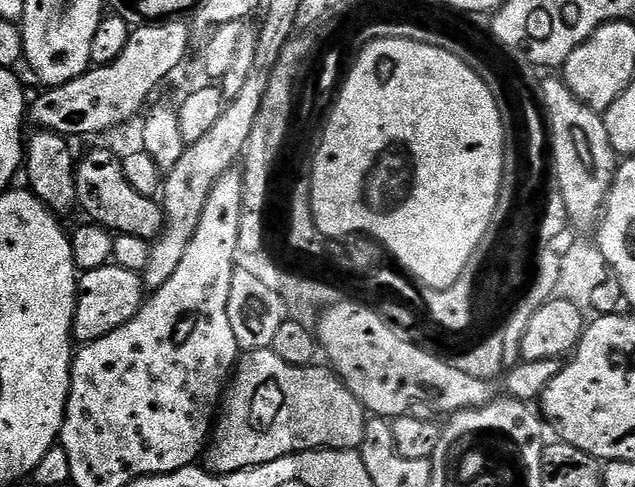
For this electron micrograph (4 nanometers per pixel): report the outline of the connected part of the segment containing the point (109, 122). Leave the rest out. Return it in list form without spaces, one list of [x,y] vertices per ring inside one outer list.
[[[173,18],[169,19],[167,22],[144,22],[139,26],[133,27],[128,33],[126,50],[122,50],[122,54],[113,62],[113,64],[102,64],[99,66],[89,67],[88,71],[81,74],[81,76],[79,76],[78,78],[74,78],[70,82],[66,82],[65,84],[58,86],[57,88],[48,88],[47,90],[44,90],[44,93],[42,93],[41,96],[33,102],[33,104],[31,101],[31,123],[33,120],[33,122],[36,123],[35,127],[45,132],[58,132],[61,134],[73,134],[72,132],[77,132],[77,134],[80,136],[100,136],[103,134],[103,132],[110,131],[111,128],[122,127],[123,124],[127,122],[127,120],[134,119],[136,115],[138,115],[137,117],[139,117],[141,113],[145,111],[146,105],[149,103],[149,101],[147,102],[148,95],[150,95],[151,92],[154,91],[155,88],[158,87],[159,84],[162,83],[163,80],[166,79],[167,76],[170,75],[171,72],[174,71],[175,68],[178,67],[179,64],[182,63],[183,60],[188,56],[188,48],[190,49],[190,28],[189,25],[185,23],[185,21],[184,24],[182,21],[184,20],[180,18]]]

